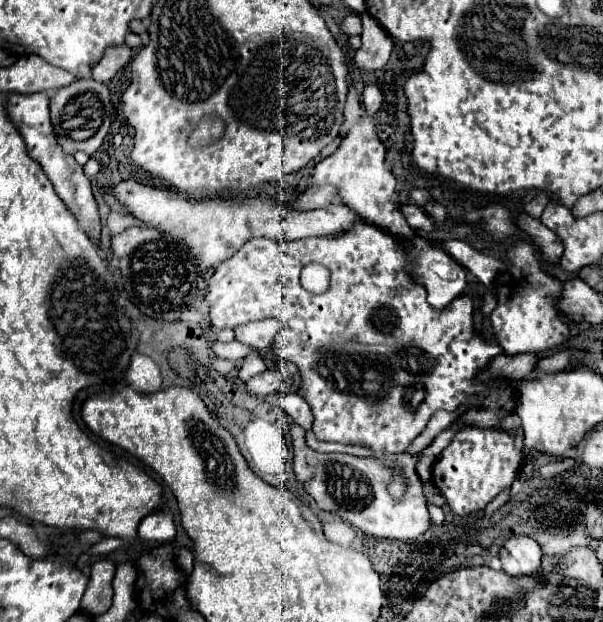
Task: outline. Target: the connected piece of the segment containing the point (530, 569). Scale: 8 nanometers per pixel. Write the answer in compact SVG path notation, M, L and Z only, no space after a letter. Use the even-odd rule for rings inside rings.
M528 536L510 538L500 550L504 572L510 576L534 576L542 568L542 548Z

